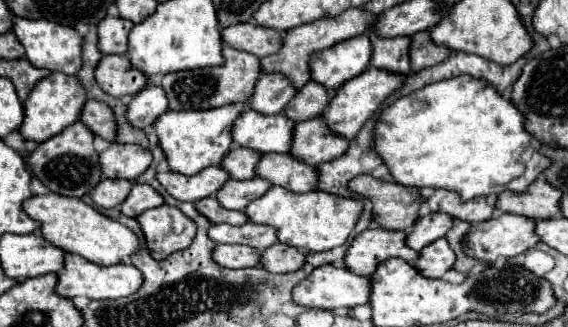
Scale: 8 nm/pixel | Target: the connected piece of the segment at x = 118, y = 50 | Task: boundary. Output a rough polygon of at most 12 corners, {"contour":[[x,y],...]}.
{"contour":[[106,16],[98,22],[102,54],[124,54],[132,22]]}

